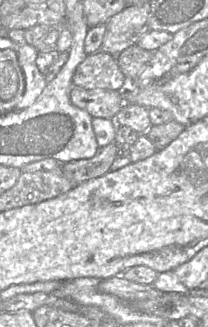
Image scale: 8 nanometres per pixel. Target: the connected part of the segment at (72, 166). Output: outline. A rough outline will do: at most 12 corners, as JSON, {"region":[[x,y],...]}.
{"region":[[114,141],[92,158],[61,165],[78,186],[109,172],[117,157]]}

